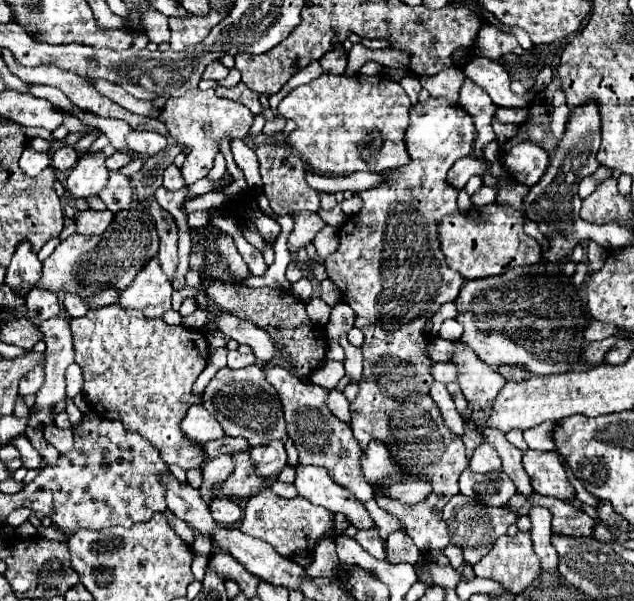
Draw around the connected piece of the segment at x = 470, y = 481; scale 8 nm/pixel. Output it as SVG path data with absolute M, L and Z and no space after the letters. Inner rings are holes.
M464 470L460 474L460 494L476 498L488 506L504 506L510 496L516 494L516 486L502 470L492 474L476 474L472 470Z

